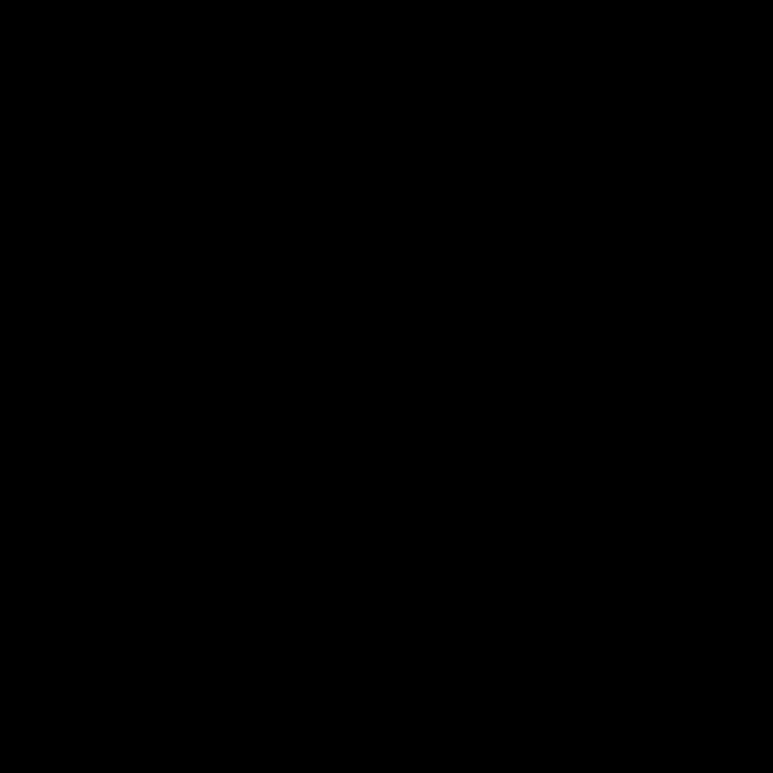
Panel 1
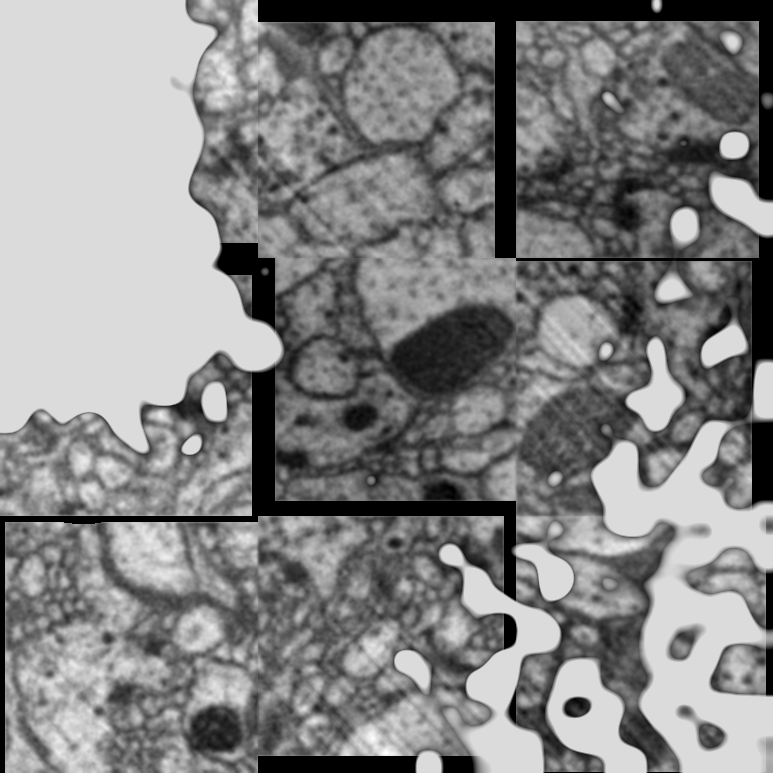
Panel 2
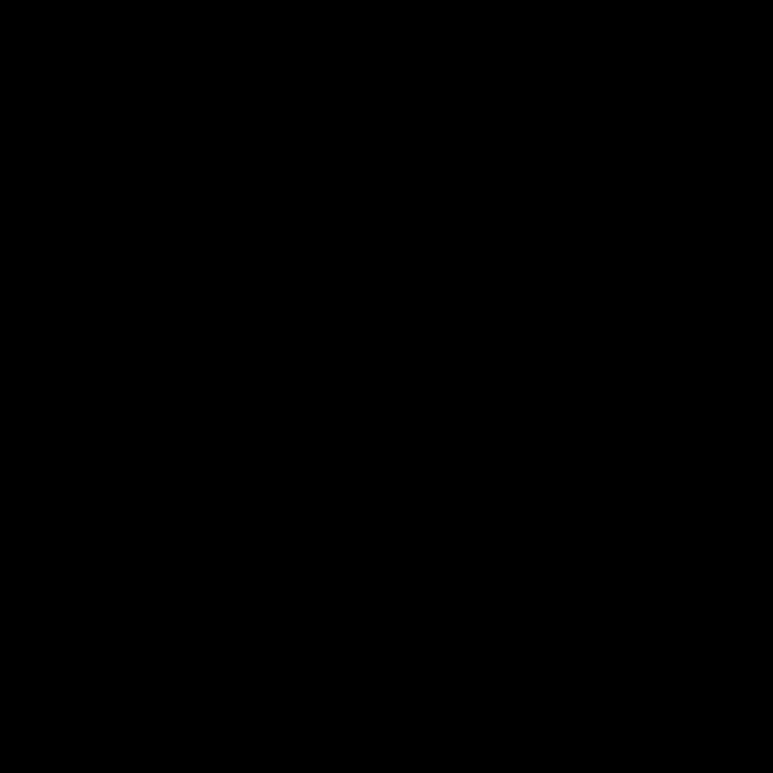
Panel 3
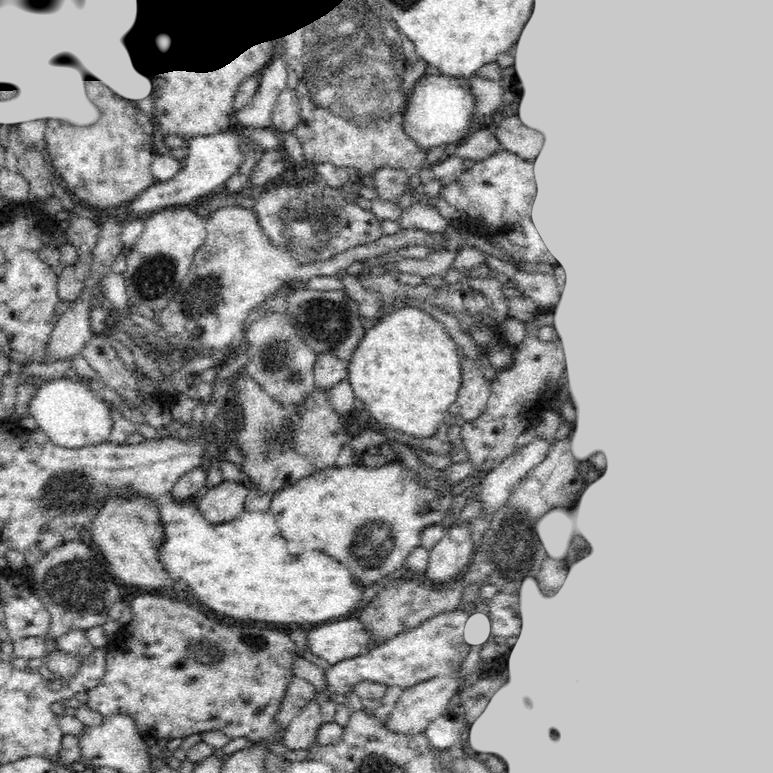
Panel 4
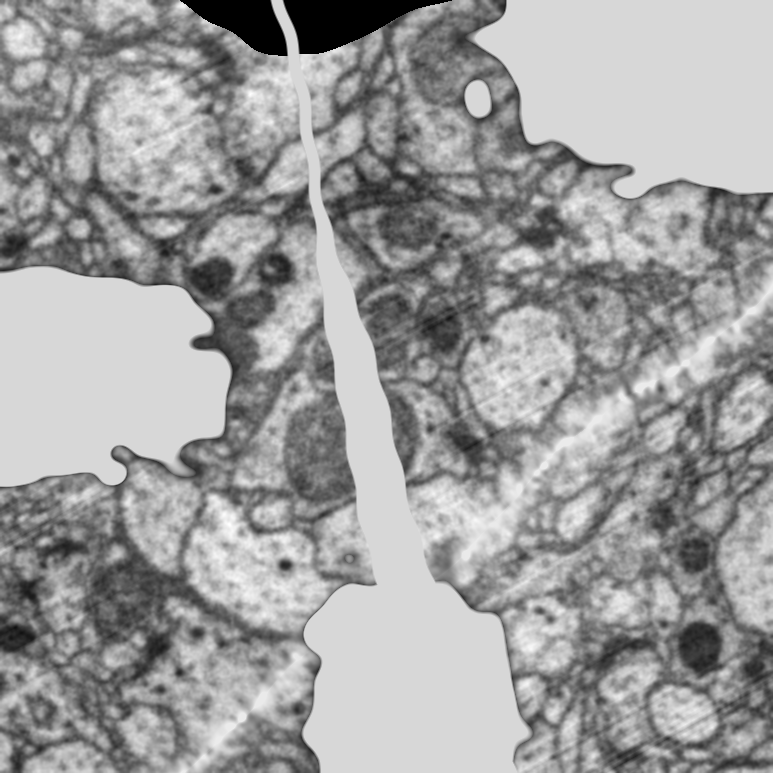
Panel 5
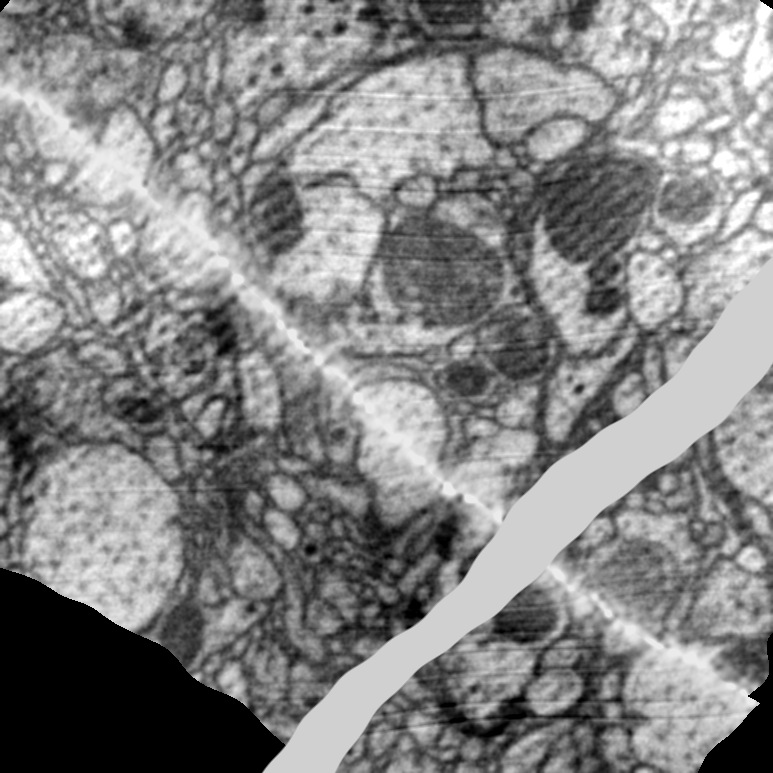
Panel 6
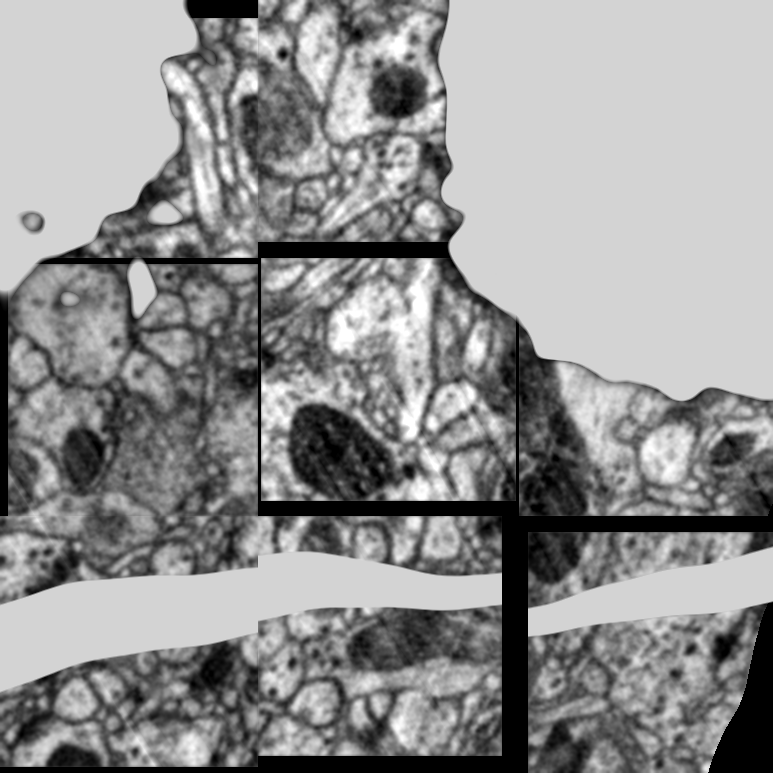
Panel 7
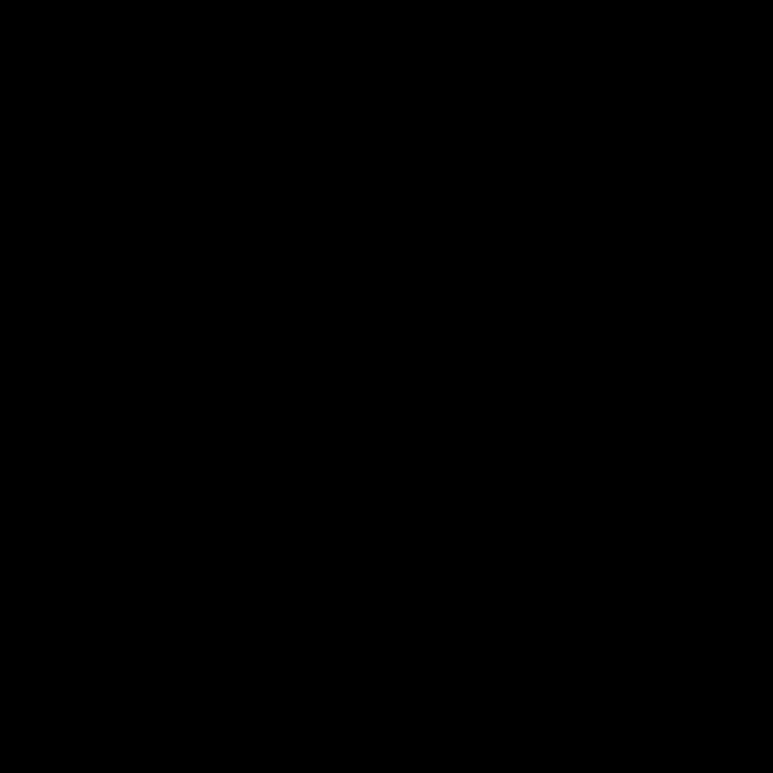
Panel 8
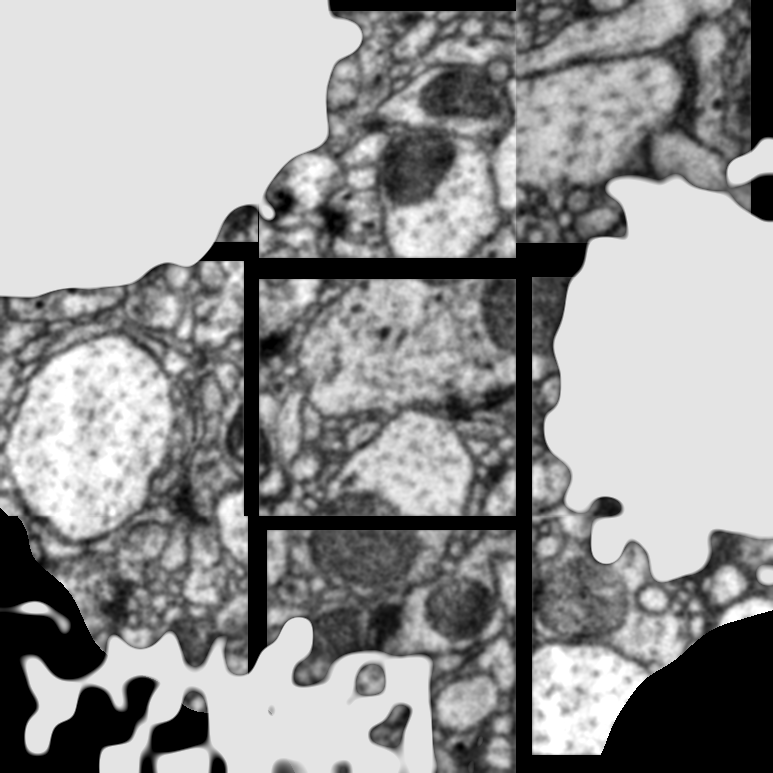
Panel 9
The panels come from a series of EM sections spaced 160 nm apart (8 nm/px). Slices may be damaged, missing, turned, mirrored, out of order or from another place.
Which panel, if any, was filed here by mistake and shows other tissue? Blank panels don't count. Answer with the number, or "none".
7

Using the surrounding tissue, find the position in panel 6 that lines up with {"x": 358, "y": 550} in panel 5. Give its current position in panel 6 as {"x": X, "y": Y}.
{"x": 334, "y": 229}

